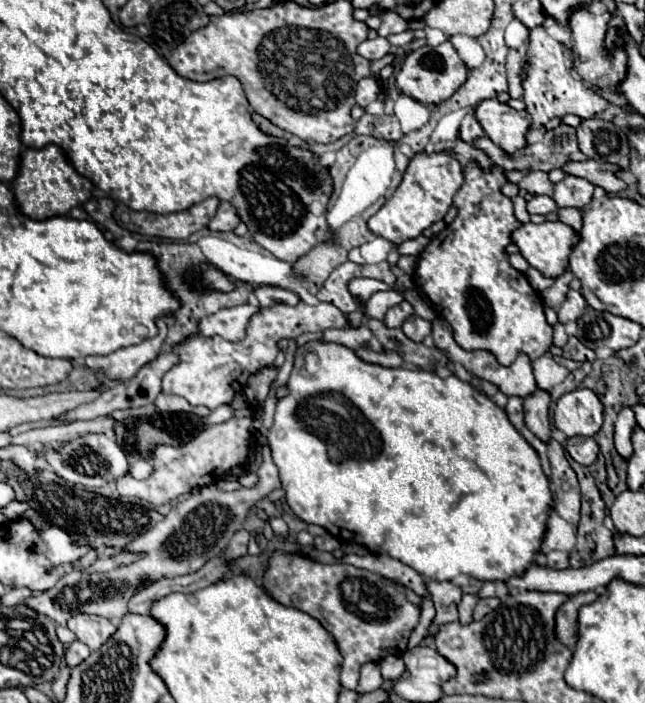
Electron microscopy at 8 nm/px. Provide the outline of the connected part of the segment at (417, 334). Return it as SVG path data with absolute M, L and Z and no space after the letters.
M413 315L409 317L405 323L403 323L403 333L413 339L413 341L423 341L427 335L431 335L431 323L419 315Z

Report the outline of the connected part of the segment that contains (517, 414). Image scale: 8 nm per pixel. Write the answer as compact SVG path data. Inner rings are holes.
M511 397L511 399L507 401L505 413L507 413L507 419L511 421L511 425L513 425L517 431L521 431L521 429L523 429L523 399Z

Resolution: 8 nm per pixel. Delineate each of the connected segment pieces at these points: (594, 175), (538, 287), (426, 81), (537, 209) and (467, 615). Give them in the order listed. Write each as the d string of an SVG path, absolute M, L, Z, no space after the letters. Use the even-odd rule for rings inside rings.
M593 159L583 161L583 163L569 161L569 163L563 165L563 171L567 175L583 177L583 179L587 179L593 185L599 185L607 193L619 193L619 191L623 191L627 187L623 179L615 177L615 173L613 173L615 171L615 165L611 165L611 163L597 163Z
M533 267L525 273L525 277L527 277L529 285L531 285L535 291L539 291L539 293L543 293L545 289L549 289L549 287L553 285L553 279L551 279L551 277L545 277L543 273L539 273L539 271L533 269Z
M445 41L437 47L425 45L417 51L411 51L405 57L399 73L395 75L395 83L403 95L409 95L427 105L437 105L445 99L449 99L455 93L455 89L459 89L459 85L463 85L465 79L467 79L467 67L459 59L455 47L449 41Z
M533 197L529 203L527 203L527 211L529 213L541 213L541 215L547 215L551 211L555 211L557 205L551 197Z
M473 593L463 595L463 599L461 599L461 603L459 603L459 621L461 621L463 625L473 621L473 619L471 619L471 613L473 613L473 609L475 609L477 603L479 603L479 597L477 597L477 595L473 595Z

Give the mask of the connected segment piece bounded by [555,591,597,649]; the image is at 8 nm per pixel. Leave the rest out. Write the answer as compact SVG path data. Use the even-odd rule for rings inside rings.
M595 591L589 593L575 593L571 595L557 611L557 619L555 619L555 637L559 639L559 643L563 643L567 649L575 647L577 641L577 611L581 605L593 603L597 599Z

